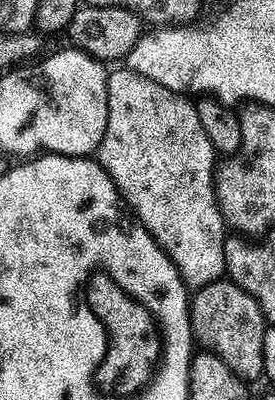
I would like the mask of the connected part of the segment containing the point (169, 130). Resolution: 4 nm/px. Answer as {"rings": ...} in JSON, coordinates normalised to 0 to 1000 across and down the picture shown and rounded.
{"rings":[[[465,170],[411,175],[396,188],[389,210],[389,320],[375,330],[375,350],[353,363],[345,378],[349,403],[396,433],[396,448],[418,460],[425,483],[440,490],[440,503],[458,518],[476,523],[480,543],[509,555],[513,568],[531,575],[578,610],[578,620],[636,660],[658,698],[673,703],[676,718],[691,728],[735,725],[753,710],[807,703],[822,693],[818,680],[818,600],[825,593],[825,568],[804,525],[789,515],[789,493],[775,478],[775,440],[782,433],[782,378],[767,350],[753,350],[753,330],[738,330],[738,310],[724,310],[724,280],[713,263],[669,235],[640,235],[622,220],[593,220],[593,210],[564,210],[564,200],[535,200],[535,190],[505,190],[505,180]]]}

